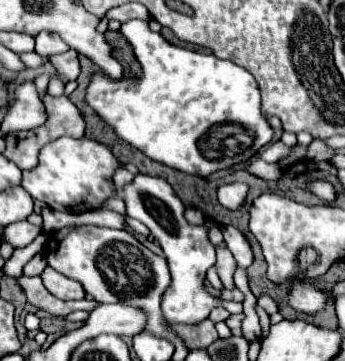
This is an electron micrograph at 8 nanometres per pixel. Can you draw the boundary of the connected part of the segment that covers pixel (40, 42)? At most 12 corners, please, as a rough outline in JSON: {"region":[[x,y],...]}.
{"region":[[39,32],[37,50],[69,50],[69,44],[51,32]]}

